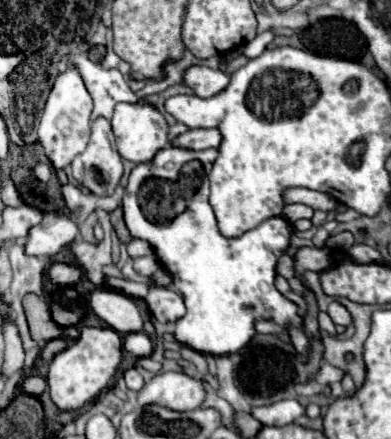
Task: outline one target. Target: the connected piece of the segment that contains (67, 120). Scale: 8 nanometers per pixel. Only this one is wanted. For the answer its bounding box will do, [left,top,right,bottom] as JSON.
[38,68,92,170]

